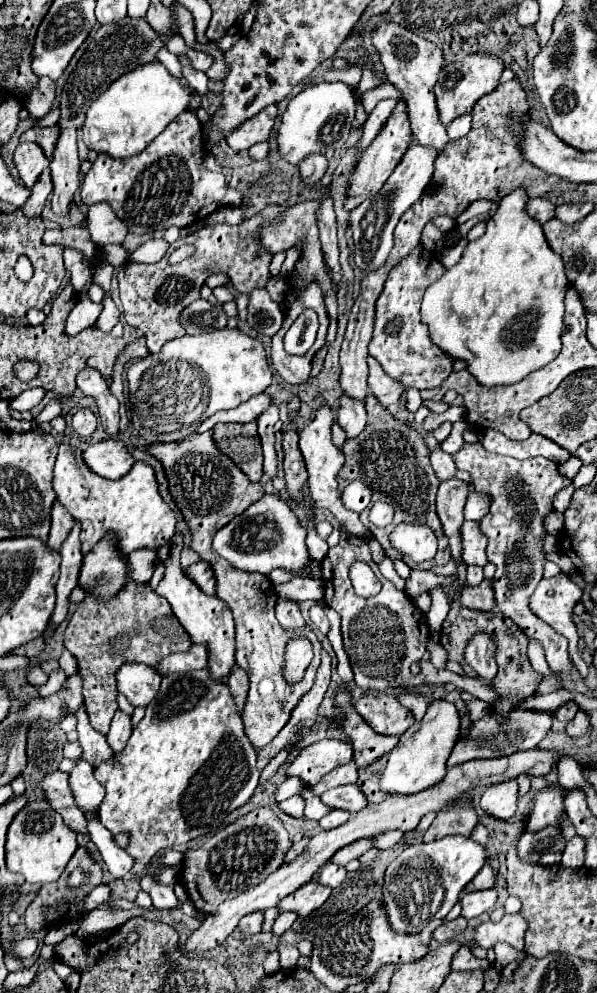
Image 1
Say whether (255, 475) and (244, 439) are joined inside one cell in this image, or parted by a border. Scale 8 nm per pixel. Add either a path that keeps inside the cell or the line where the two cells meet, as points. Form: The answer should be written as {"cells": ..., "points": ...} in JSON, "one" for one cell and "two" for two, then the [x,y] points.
{"cells":"one","points":[[251,458]]}

